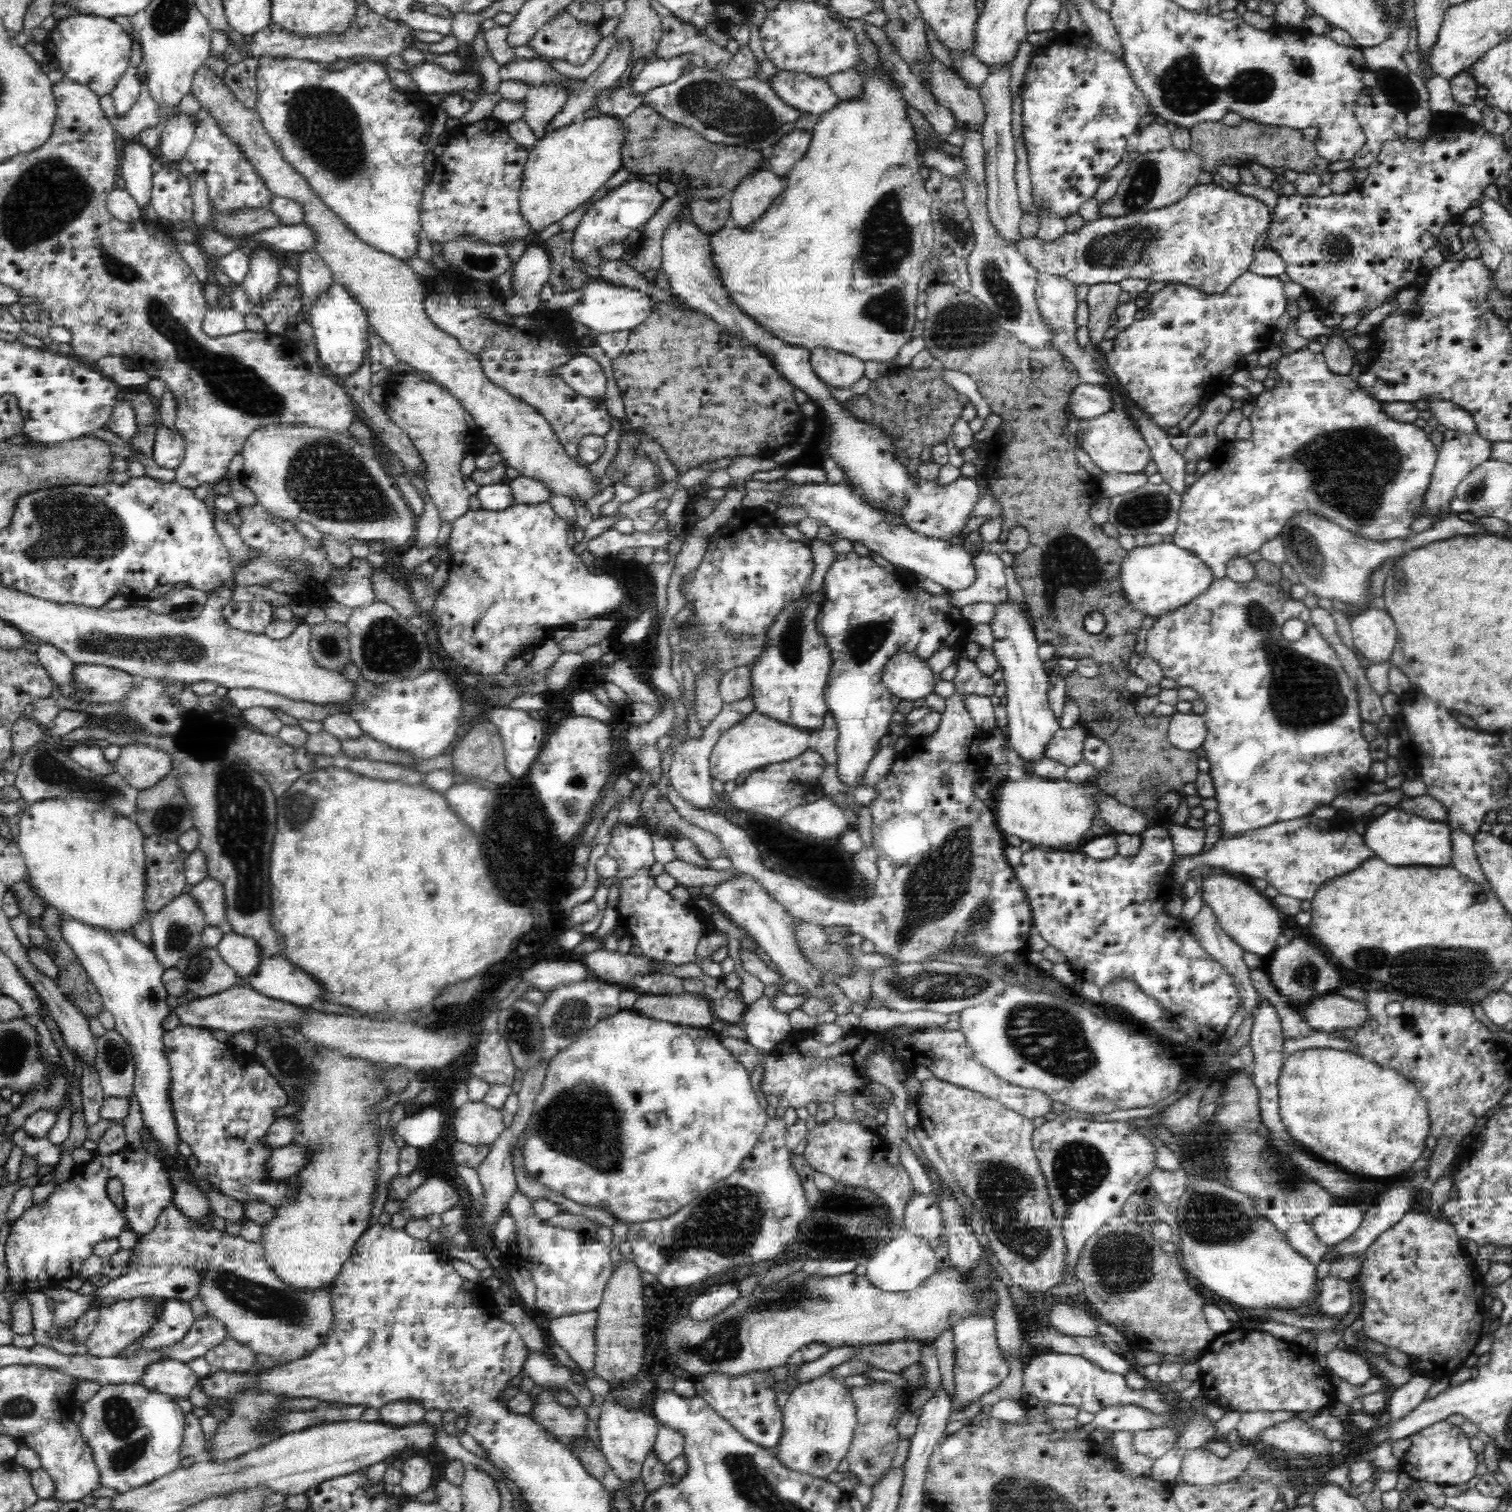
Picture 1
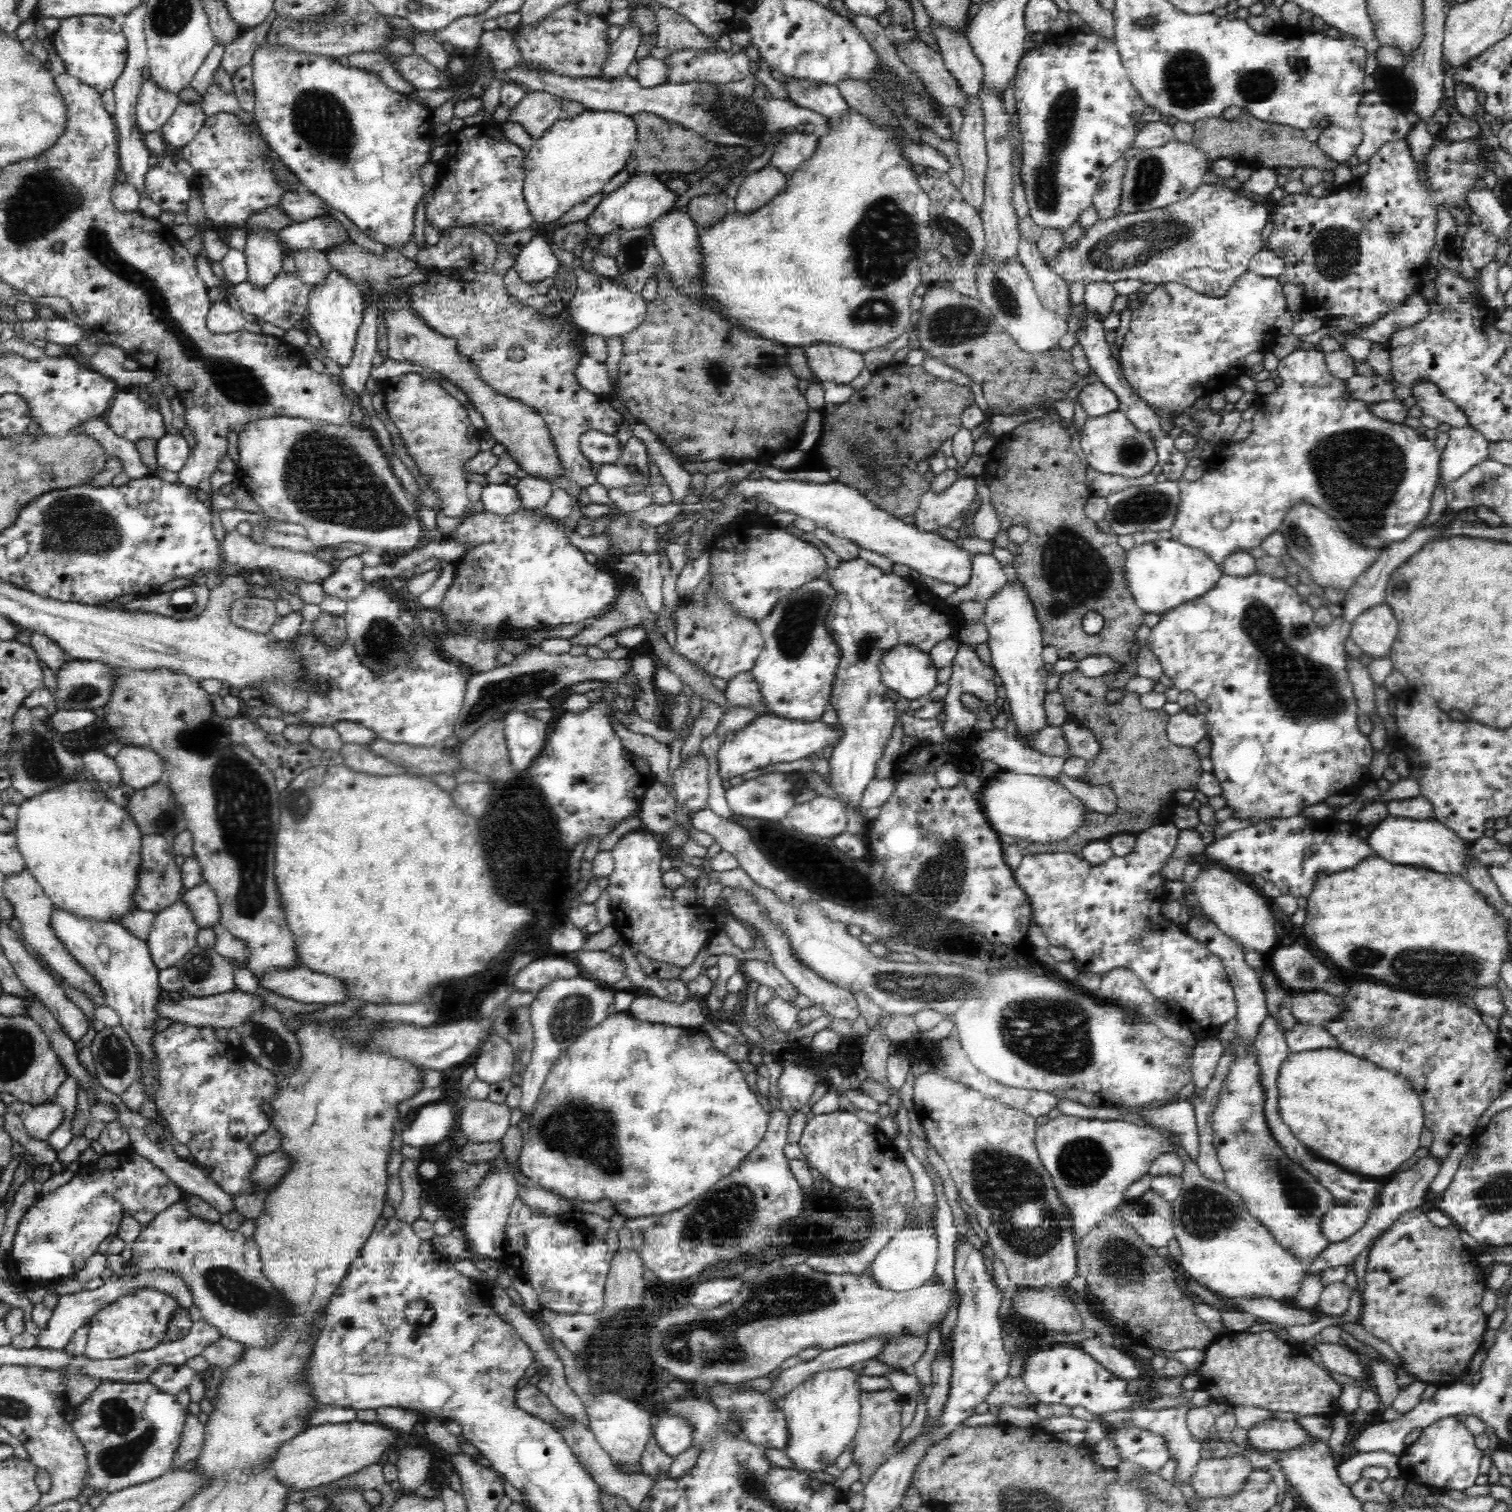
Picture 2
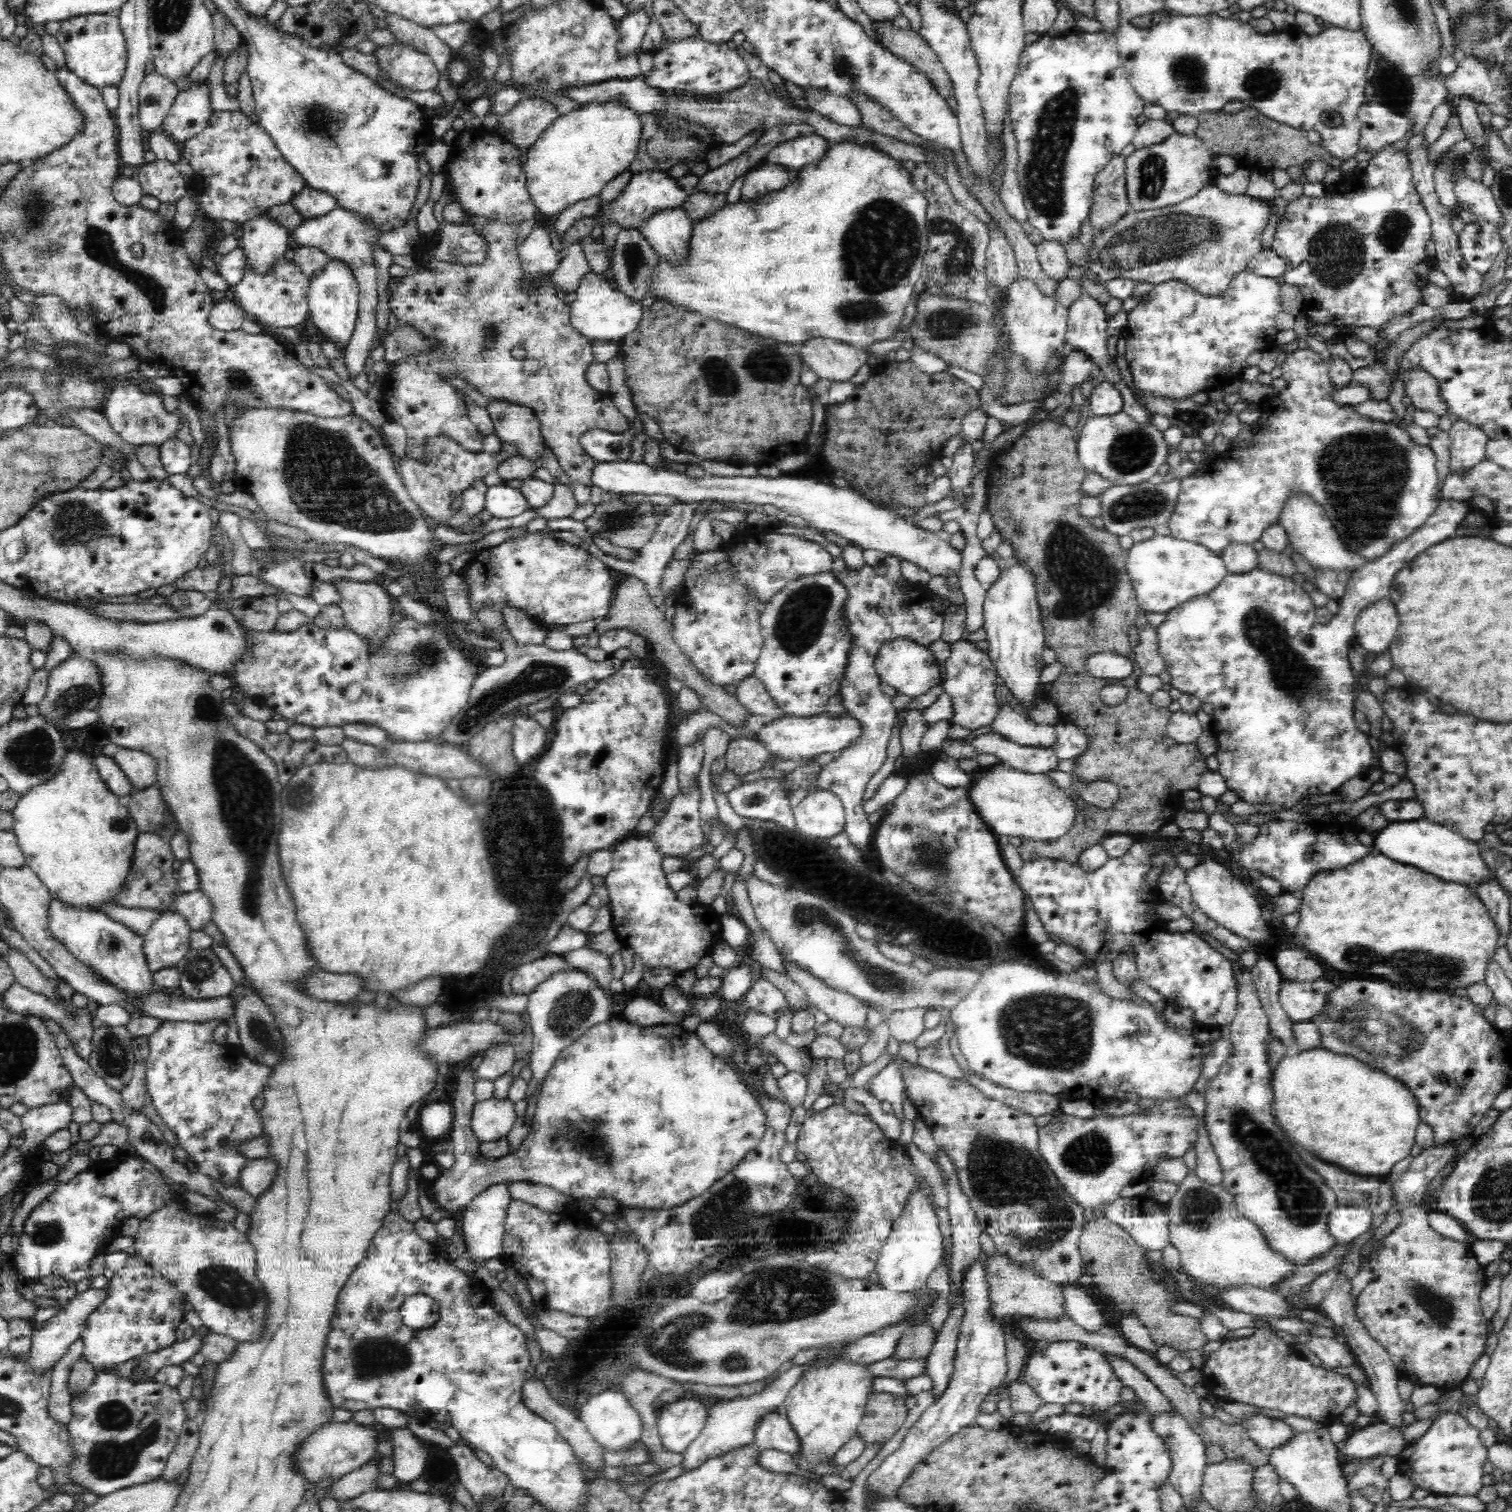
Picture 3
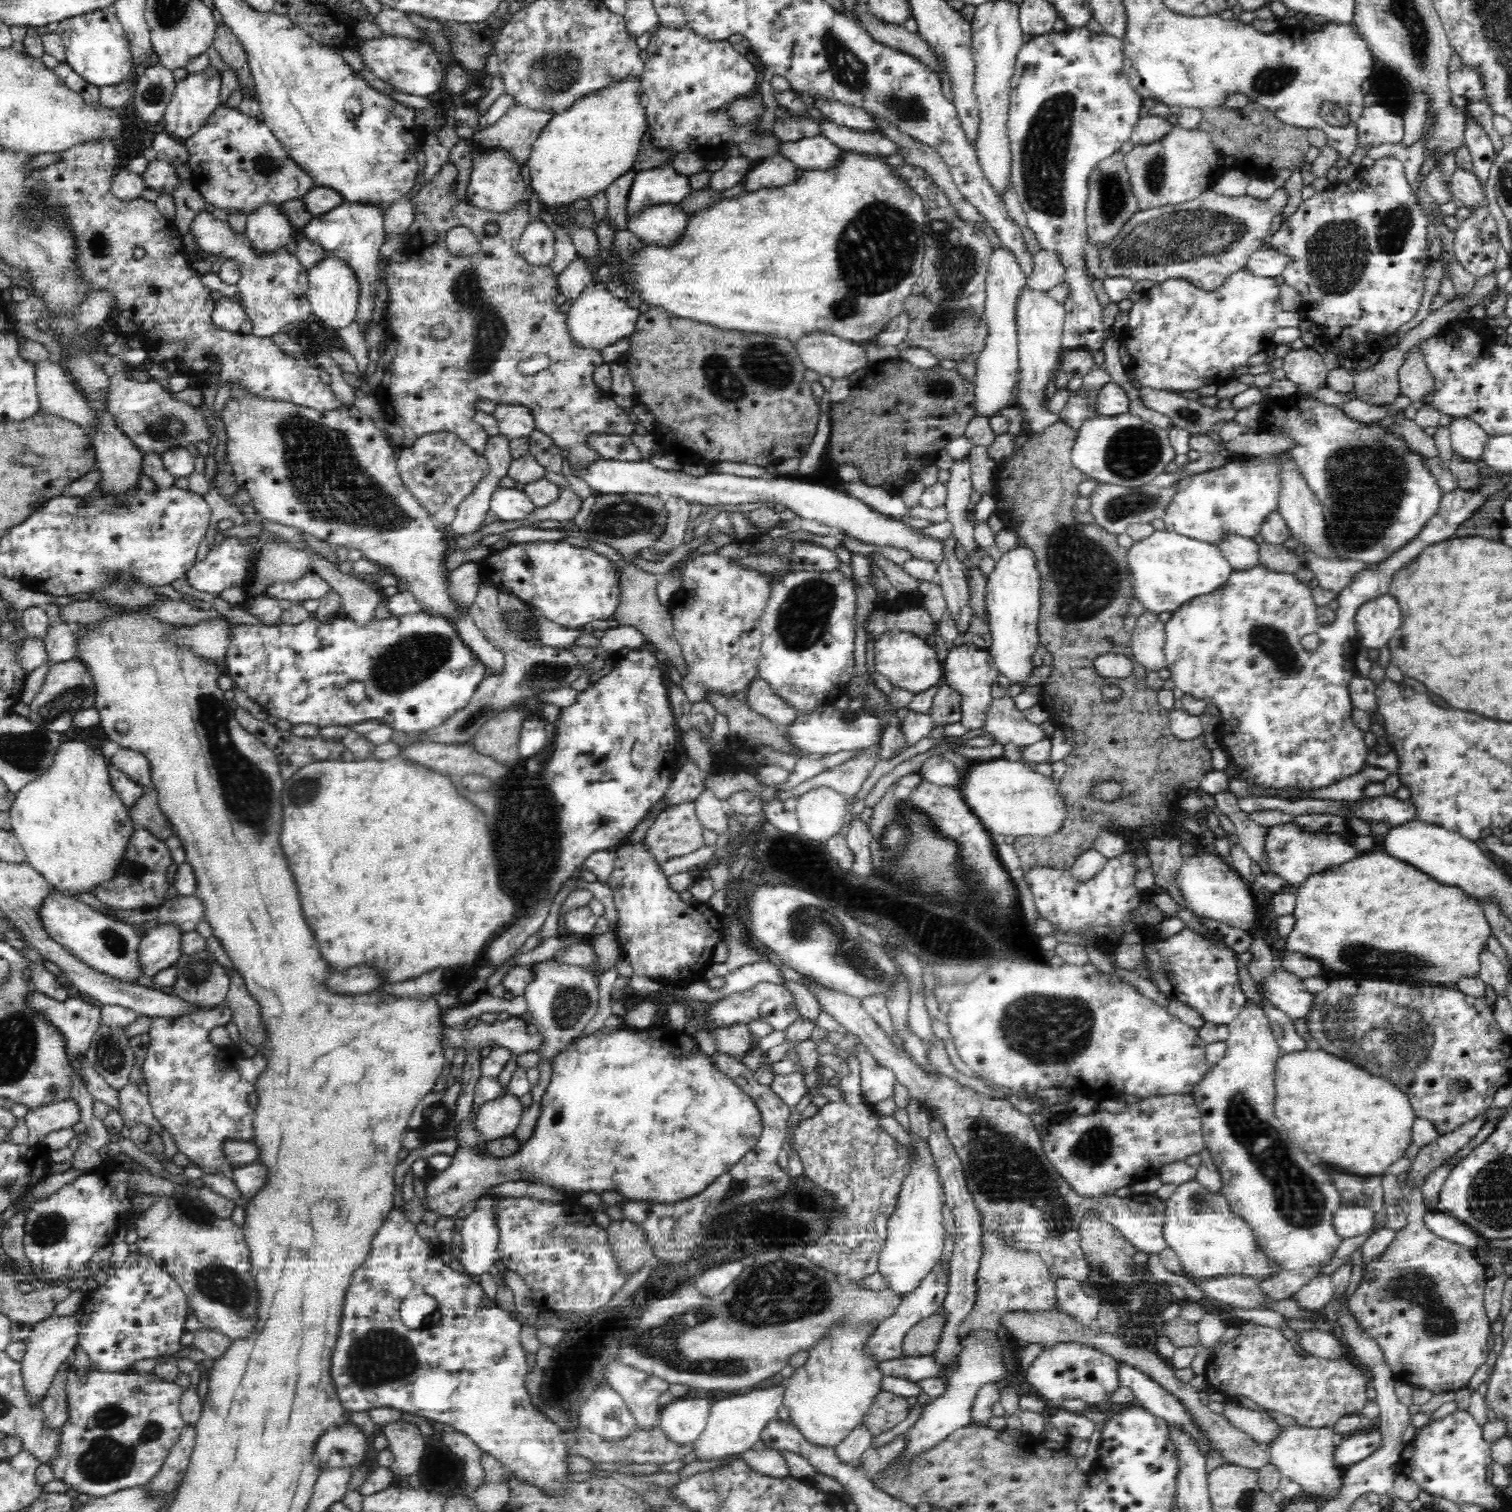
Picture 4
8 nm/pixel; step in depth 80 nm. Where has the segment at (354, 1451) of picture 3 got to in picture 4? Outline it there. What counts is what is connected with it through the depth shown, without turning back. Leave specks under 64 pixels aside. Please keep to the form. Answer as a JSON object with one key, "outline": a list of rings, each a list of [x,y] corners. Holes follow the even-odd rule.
{"outline":[[[350,1420],[332,1427],[318,1436],[314,1444],[314,1465],[320,1472],[326,1469],[358,1467],[362,1464],[368,1445],[366,1435]]]}

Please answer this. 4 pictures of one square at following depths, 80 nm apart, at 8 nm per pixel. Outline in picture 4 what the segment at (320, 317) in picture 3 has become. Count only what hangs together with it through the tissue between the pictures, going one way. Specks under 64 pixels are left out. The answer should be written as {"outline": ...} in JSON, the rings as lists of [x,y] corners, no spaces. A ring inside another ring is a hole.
{"outline":[[[326,255],[316,266],[310,267],[307,299],[312,307],[312,313],[322,323],[322,326],[332,328],[336,332],[341,328],[352,326],[357,317],[359,296],[356,274],[352,267],[341,258]]]}

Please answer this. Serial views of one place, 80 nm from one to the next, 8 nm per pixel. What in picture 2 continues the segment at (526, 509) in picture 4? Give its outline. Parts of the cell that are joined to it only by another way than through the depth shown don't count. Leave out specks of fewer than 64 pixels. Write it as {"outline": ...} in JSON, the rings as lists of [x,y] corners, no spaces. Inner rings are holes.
{"outline":[[[514,481],[484,485],[480,499],[484,504],[484,511],[499,514],[499,516],[508,516],[523,508],[514,488]]]}

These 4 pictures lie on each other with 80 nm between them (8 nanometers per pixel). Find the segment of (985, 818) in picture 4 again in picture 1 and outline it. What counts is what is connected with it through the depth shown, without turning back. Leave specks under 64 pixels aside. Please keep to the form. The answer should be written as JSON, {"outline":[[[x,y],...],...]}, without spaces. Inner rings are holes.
{"outline":[[[1021,775],[1016,782],[1000,785],[1000,794],[996,796],[997,825],[1004,836],[1018,836],[1050,852],[1078,850],[1089,839],[1087,835],[1091,832],[1092,822],[1098,819],[1097,804],[1106,794],[1097,782],[1054,781],[1036,775]]]}

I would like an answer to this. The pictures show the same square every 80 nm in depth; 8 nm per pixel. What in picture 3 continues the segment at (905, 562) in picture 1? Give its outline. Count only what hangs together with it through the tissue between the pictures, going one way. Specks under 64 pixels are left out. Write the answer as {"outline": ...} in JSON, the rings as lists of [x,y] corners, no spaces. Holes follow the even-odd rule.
{"outline":[[[602,462],[594,468],[591,481],[604,492],[610,492],[614,496],[616,494],[662,494],[662,496],[674,496],[687,504],[702,503],[704,500],[716,500],[718,503],[772,504],[780,509],[782,514],[800,516],[807,520],[813,530],[830,531],[860,549],[873,548],[898,559],[899,562],[902,560],[912,562],[926,570],[930,576],[948,578],[950,575],[956,575],[959,578],[961,571],[962,553],[952,547],[950,542],[940,539],[939,534],[908,523],[894,511],[877,506],[850,487],[836,487],[808,472],[798,475],[781,474],[775,478],[760,475],[753,477],[706,475],[700,480],[692,480],[688,475],[684,476],[678,472],[660,468],[652,470],[645,463]]]}

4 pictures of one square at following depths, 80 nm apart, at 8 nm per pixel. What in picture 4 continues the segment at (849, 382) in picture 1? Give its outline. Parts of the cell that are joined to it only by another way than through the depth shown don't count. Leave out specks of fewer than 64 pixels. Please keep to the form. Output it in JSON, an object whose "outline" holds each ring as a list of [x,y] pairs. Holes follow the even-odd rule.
{"outline":[[[814,331],[794,343],[795,349],[806,368],[819,376],[830,376],[833,380],[846,379],[858,368],[867,366],[865,347],[852,341]]]}

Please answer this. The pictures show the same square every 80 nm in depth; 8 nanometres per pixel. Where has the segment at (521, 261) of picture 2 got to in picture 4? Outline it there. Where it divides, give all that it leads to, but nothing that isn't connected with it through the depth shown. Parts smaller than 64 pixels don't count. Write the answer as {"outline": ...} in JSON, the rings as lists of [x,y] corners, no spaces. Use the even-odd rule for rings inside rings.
{"outline":[[[542,220],[529,222],[519,240],[518,254],[530,265],[550,268],[555,255],[555,233]]]}

